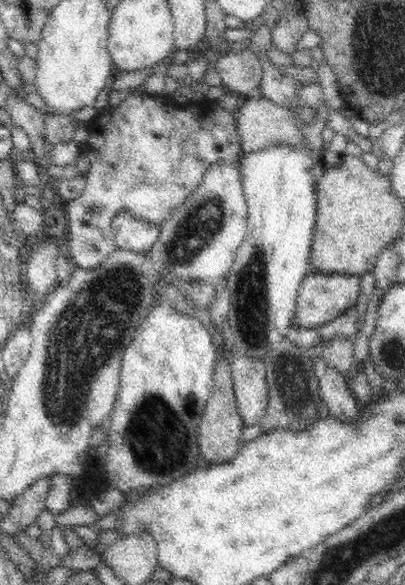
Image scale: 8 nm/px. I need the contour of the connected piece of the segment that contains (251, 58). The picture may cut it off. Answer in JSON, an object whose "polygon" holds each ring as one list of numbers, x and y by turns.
{"polygon":[[248,49,234,51,212,64,227,92,241,97,242,100,260,97,264,66,256,54]]}

